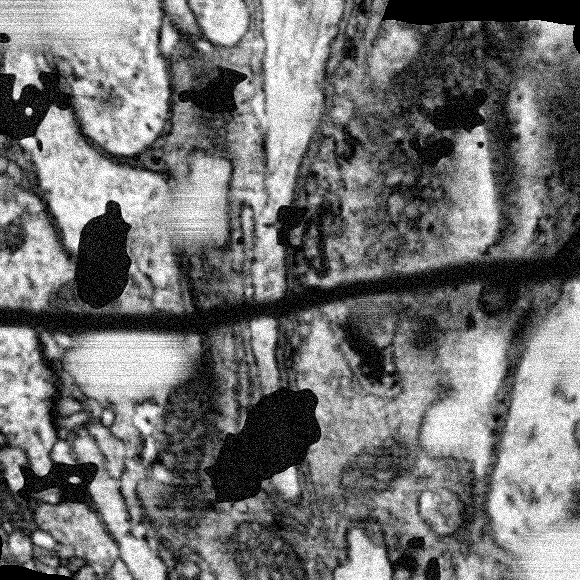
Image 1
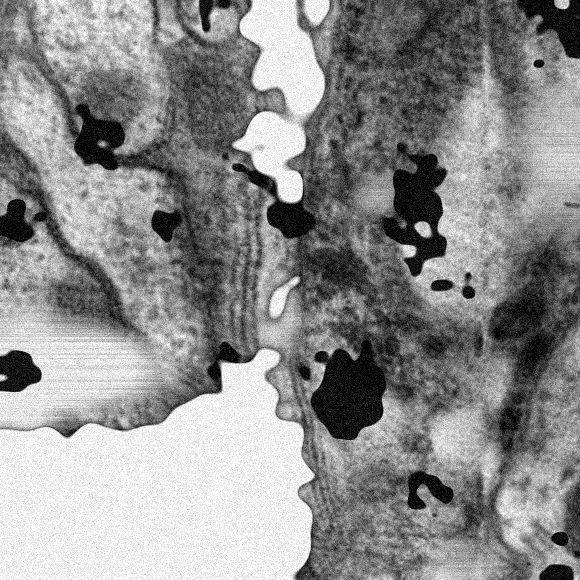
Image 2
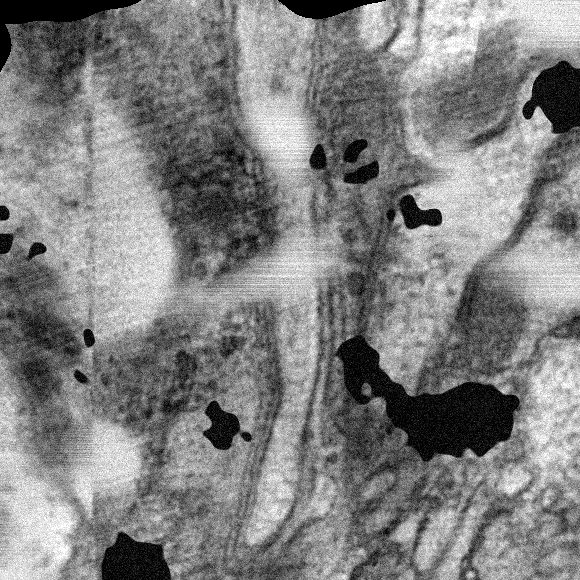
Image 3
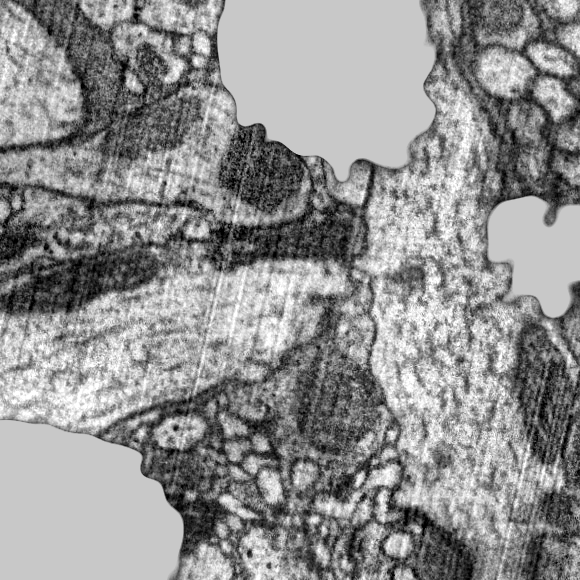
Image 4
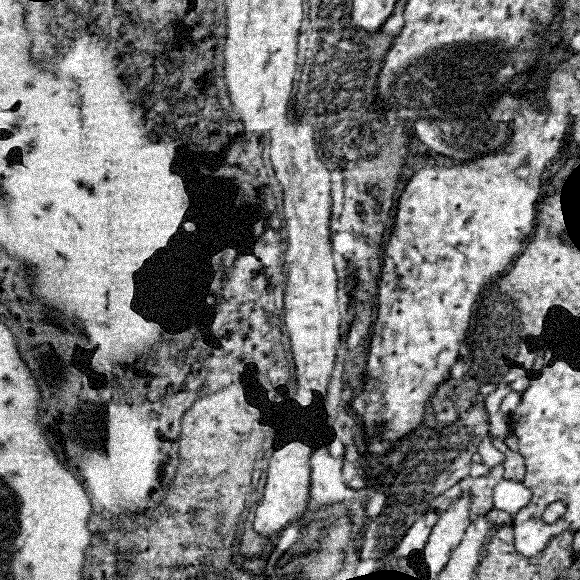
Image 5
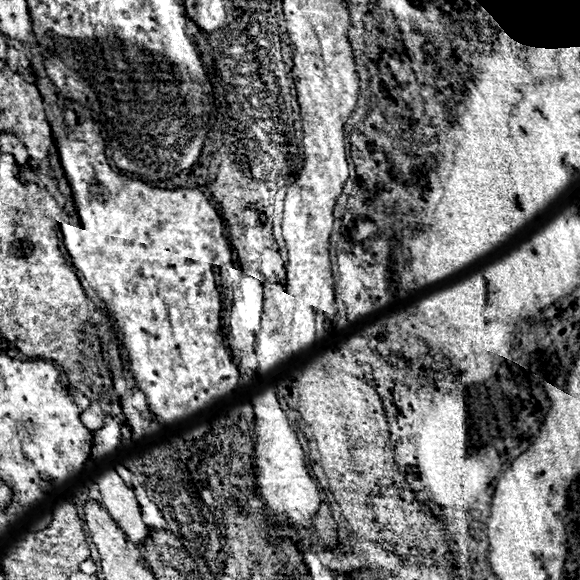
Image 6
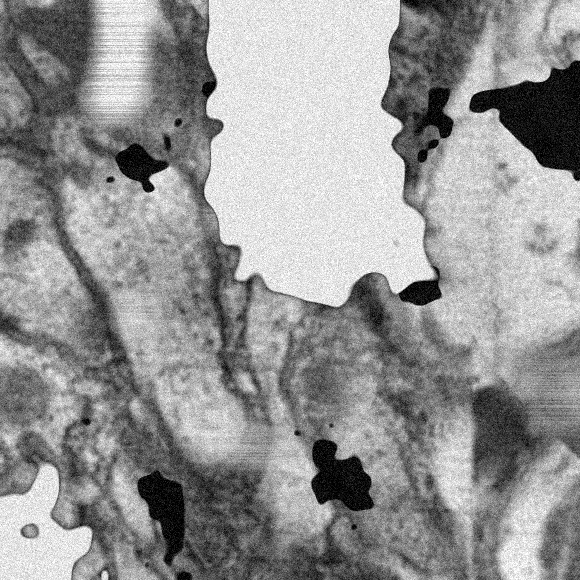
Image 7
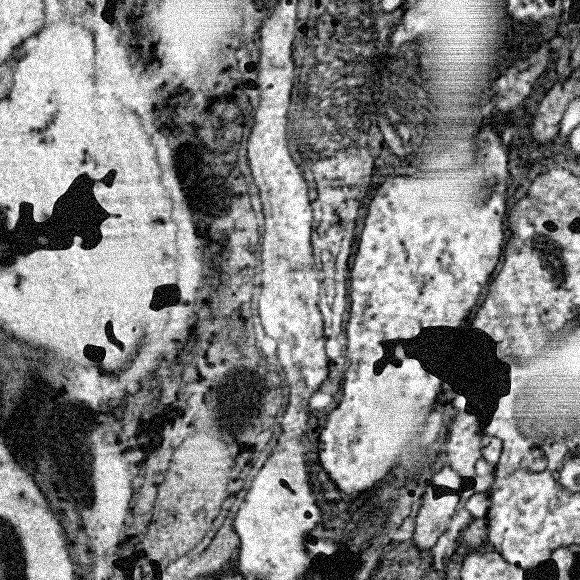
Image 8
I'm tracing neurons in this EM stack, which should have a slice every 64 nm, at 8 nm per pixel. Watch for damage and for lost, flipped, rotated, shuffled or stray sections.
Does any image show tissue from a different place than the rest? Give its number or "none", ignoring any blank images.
4

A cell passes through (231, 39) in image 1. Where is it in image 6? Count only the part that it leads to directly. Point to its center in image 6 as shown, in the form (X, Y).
(203, 4)

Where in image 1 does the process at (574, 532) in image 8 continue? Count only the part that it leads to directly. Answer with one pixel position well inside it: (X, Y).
(19, 384)

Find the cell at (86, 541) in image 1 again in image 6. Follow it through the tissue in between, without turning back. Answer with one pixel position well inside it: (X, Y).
(30, 561)

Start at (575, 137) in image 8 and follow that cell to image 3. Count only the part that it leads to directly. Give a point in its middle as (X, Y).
(579, 241)

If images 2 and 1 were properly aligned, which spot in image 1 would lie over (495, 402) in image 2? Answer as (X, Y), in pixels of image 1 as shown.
(488, 392)

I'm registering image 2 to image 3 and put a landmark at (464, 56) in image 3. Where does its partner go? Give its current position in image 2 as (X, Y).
(111, 41)

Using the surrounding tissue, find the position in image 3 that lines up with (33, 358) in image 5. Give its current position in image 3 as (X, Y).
(16, 375)

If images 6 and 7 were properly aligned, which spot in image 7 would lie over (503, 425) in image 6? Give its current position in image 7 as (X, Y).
(510, 428)

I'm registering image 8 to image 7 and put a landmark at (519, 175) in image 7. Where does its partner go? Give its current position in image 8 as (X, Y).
(71, 163)

